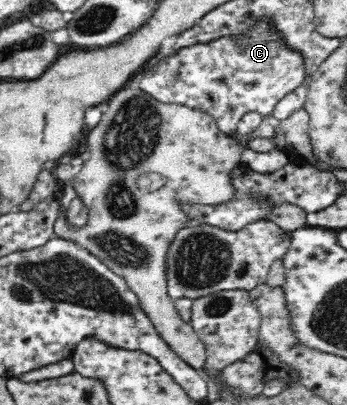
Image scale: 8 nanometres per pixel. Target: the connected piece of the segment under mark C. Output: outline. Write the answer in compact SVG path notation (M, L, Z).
M261 20L244 38L219 38L208 44L197 44L181 48L176 54L159 60L153 67L142 72L140 89L163 103L187 106L191 109L211 115L216 119L218 128L233 135L237 124L245 113L257 111L263 117L272 113L275 106L286 95L307 82L305 64L301 54L291 50L281 42L275 30Z

